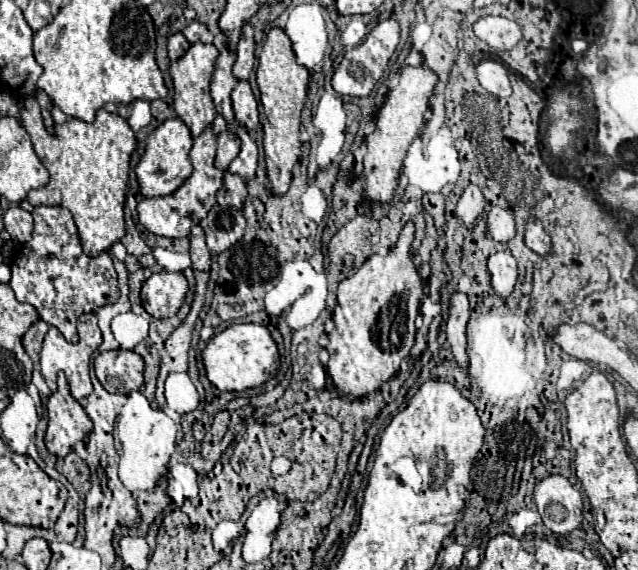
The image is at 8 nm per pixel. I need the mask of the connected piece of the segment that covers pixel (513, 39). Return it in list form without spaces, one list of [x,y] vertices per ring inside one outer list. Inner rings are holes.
[[[484,16],[472,28],[480,40],[496,50],[510,50],[522,36],[518,24],[504,16]]]

